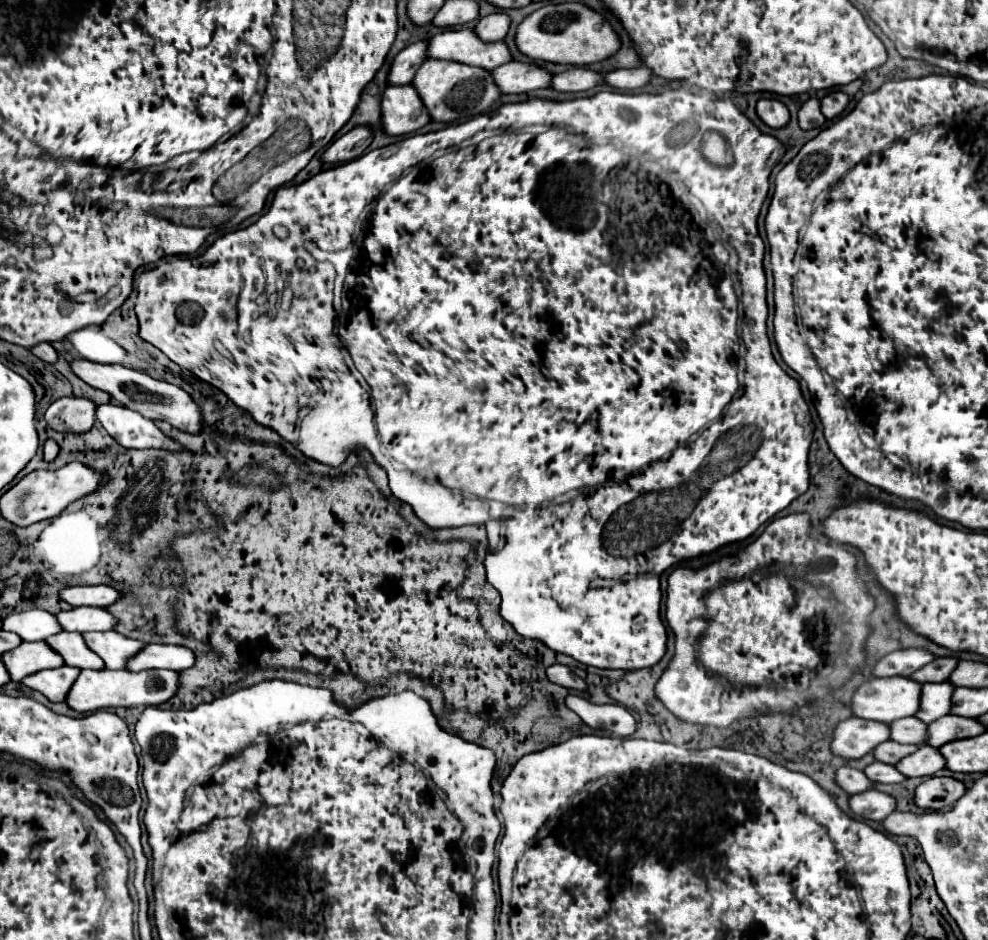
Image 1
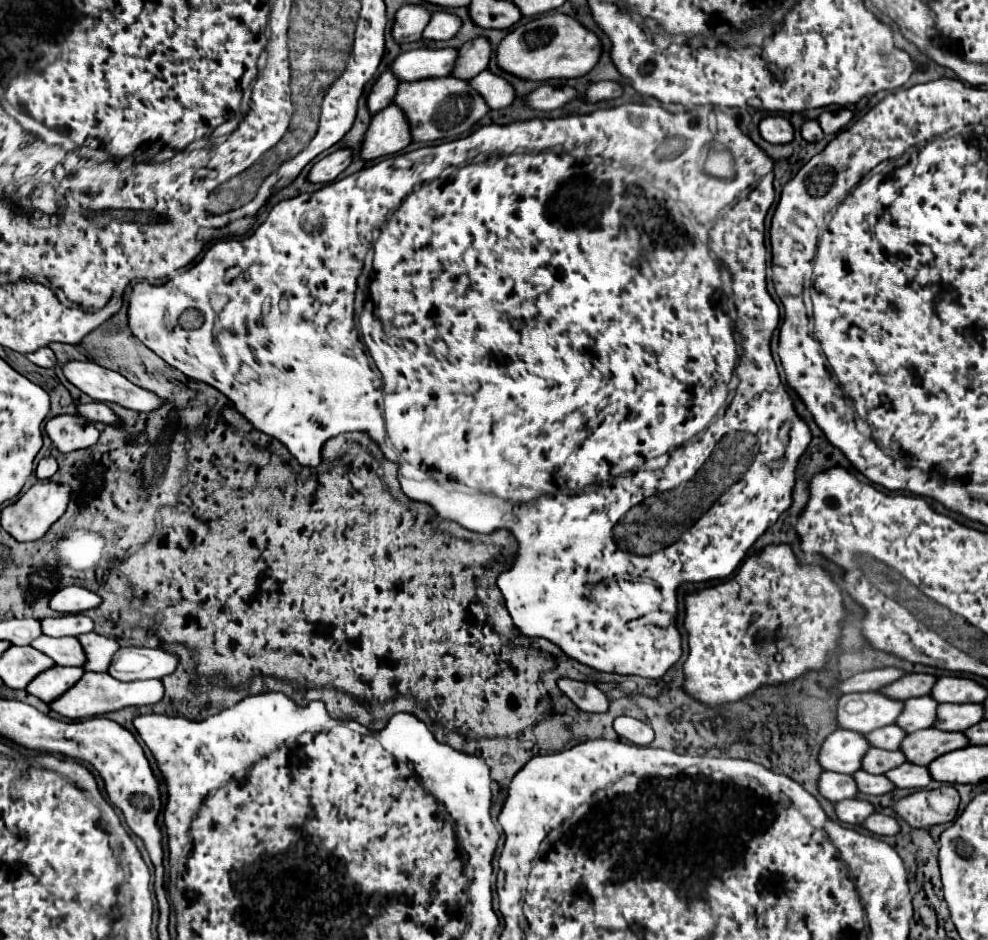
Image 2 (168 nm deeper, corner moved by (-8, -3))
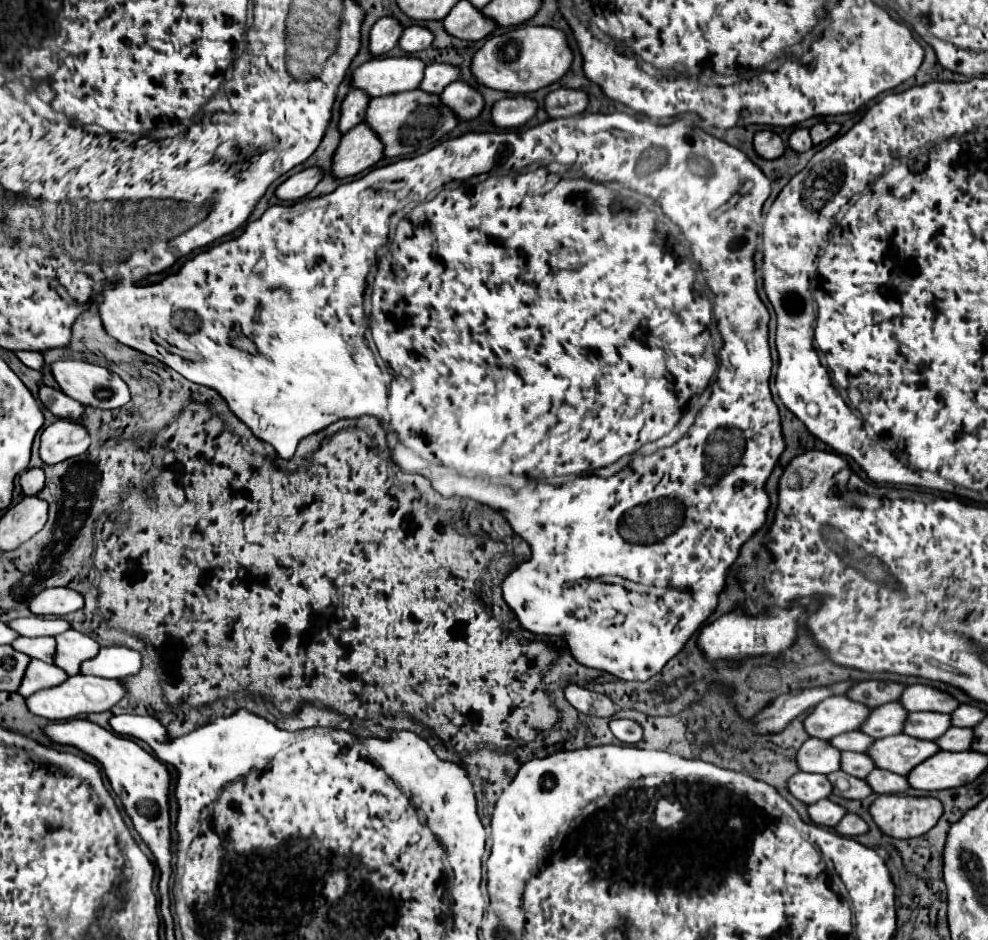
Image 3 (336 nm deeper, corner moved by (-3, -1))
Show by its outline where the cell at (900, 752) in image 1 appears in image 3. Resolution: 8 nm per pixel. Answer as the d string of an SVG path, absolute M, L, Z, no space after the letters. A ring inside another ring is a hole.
M842 752L840 770L844 770L846 774L854 778L866 778L874 770L874 762L866 758L866 754L860 754L860 752Z

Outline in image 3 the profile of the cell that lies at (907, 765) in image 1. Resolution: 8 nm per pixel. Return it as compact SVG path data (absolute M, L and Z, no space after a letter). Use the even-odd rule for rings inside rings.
M878 768L866 776L866 784L872 788L874 794L902 794L910 788L906 776L898 776L894 772L886 772Z

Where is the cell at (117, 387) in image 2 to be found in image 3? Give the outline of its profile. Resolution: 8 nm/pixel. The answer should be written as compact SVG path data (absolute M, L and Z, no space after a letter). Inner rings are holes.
M58 360L50 368L52 368L52 376L58 382L60 390L66 396L80 402L82 406L92 406L92 408L100 408L100 410L114 410L114 408L122 408L130 400L130 392L126 388L126 382L118 374L110 372L104 366L78 362L78 360Z

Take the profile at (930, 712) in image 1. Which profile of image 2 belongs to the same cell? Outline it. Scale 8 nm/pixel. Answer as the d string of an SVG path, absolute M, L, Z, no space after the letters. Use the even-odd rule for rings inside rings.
M919 696L919 698L905 700L905 708L903 708L897 724L909 734L923 730L927 726L933 726L937 706L939 706L939 702L931 700L931 696L923 696L923 698Z

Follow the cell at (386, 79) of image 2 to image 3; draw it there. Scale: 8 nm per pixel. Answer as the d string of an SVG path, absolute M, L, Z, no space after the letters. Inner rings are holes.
M350 90L346 98L340 104L340 120L338 120L338 130L340 134L346 134L350 128L360 124L364 120L364 112L368 106L370 98L362 94L360 90Z

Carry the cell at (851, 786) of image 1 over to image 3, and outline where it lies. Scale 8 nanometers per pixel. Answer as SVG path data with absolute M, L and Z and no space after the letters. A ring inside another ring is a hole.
M796 772L788 780L788 790L794 798L798 798L804 804L818 802L822 798L828 798L832 794L832 784L828 782L826 776L822 774L806 774L806 772Z

